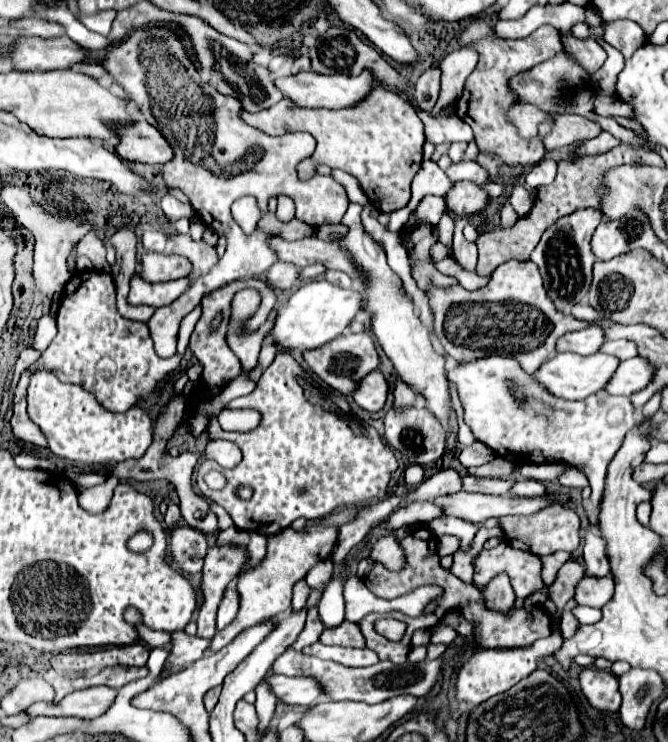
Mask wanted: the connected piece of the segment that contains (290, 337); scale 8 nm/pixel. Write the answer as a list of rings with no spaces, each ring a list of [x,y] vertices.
[[[315,279],[301,285],[279,309],[273,323],[273,329],[265,337],[265,343],[273,343],[277,349],[317,349],[323,343],[337,337],[351,319],[363,309],[363,297],[359,291],[341,289],[325,279]]]

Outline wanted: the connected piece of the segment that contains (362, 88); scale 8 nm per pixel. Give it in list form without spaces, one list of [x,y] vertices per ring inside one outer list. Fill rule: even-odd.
[[[301,71],[297,75],[275,79],[275,87],[291,99],[297,107],[325,107],[325,109],[343,109],[349,105],[357,105],[369,91],[375,89],[375,83],[371,79],[371,73],[365,71],[357,77],[349,75],[319,75],[313,71]]]

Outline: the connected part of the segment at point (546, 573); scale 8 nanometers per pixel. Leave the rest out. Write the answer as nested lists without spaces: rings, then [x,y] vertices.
[[[555,551],[555,553],[545,555],[545,557],[539,557],[539,559],[543,563],[543,571],[541,571],[543,581],[545,581],[545,585],[551,585],[551,581],[555,579],[555,573],[559,569],[559,565],[563,565],[565,561],[569,561],[571,555],[567,551]]]

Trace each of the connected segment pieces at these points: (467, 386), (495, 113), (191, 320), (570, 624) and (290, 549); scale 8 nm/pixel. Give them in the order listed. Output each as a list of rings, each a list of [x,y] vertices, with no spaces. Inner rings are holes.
[[[501,355],[477,359],[473,363],[461,363],[457,369],[449,371],[449,381],[457,385],[465,409],[465,423],[481,443],[491,447],[495,455],[501,455],[513,463],[575,463],[579,471],[589,477],[591,501],[595,505],[595,513],[599,511],[609,461],[621,447],[625,433],[637,423],[633,405],[629,405],[629,397],[615,397],[605,391],[597,391],[593,397],[583,401],[561,401],[557,397],[549,397],[549,393],[545,393],[545,389],[541,389],[541,385],[537,385],[537,381],[533,381],[533,377],[517,365],[517,361]]]
[[[473,19],[471,25],[463,29],[463,33],[459,35],[459,43],[463,47],[475,49],[479,53],[479,63],[465,81],[465,89],[455,105],[455,115],[471,125],[475,133],[475,143],[483,153],[495,153],[499,157],[487,159],[487,155],[483,155],[479,159],[479,165],[491,173],[499,173],[501,165],[525,165],[525,167],[535,165],[537,161],[543,159],[545,145],[539,137],[533,139],[519,137],[517,129],[507,121],[505,111],[517,101],[509,97],[509,87],[505,85],[505,81],[509,81],[509,77],[513,77],[513,73],[519,73],[521,69],[531,69],[533,65],[555,57],[561,51],[561,33],[551,25],[541,25],[529,37],[501,39],[495,35],[495,31],[489,27],[487,21]]]
[[[198,305],[193,311],[188,313],[181,321],[178,341],[177,341],[177,353],[181,356],[184,355],[191,333],[194,330],[194,327],[197,321],[200,319],[202,314],[201,306]]]
[[[571,599],[567,605],[565,605],[565,611],[563,611],[563,619],[561,619],[561,633],[563,633],[563,637],[565,639],[569,639],[575,631],[577,631],[577,627],[579,627],[579,623],[577,623],[577,619],[573,617],[573,613],[571,613],[571,609],[575,607],[577,603],[575,603],[575,599]]]
[[[307,523],[305,529],[301,531],[293,531],[293,529],[283,529],[281,533],[273,535],[267,539],[267,555],[265,555],[265,561],[257,567],[257,569],[251,569],[249,573],[241,573],[239,579],[237,579],[237,593],[239,593],[239,613],[237,617],[233,619],[231,625],[227,625],[223,631],[217,631],[215,637],[211,639],[211,649],[213,651],[219,651],[221,647],[229,645],[241,631],[245,631],[247,627],[253,627],[253,625],[259,625],[263,621],[271,621],[275,619],[279,613],[287,611],[291,607],[291,589],[293,585],[305,577],[305,573],[317,565],[319,561],[323,561],[325,557],[331,555],[331,549],[337,541],[337,527],[321,527],[319,523]]]

